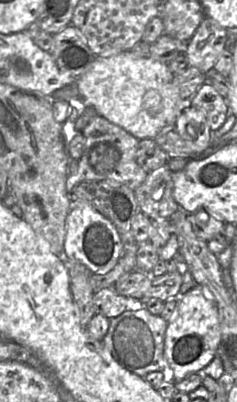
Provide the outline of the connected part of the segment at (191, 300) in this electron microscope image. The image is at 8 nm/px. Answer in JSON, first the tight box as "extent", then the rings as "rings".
{"extent":[164,285,221,382],"rings":[[[196,285],[177,298],[175,314],[164,337],[164,356],[173,382],[202,371],[216,356],[221,341],[218,310],[207,289]]]}

